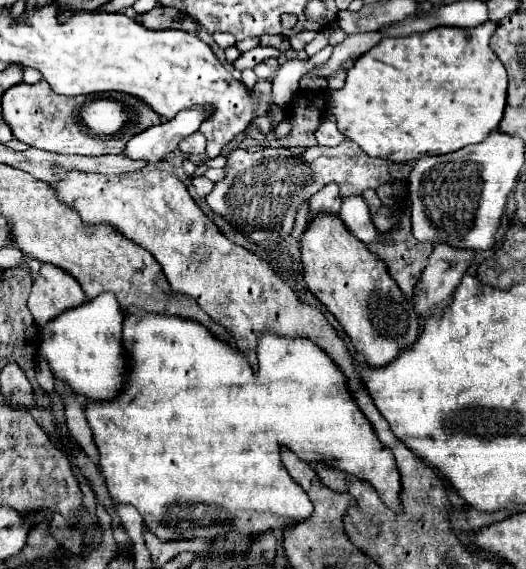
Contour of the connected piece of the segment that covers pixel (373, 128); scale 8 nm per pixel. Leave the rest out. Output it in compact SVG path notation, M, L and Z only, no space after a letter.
M487 20L471 30L441 26L423 34L383 38L355 60L341 90L327 92L329 112L335 114L339 132L357 142L365 154L393 162L409 162L425 154L449 154L483 142L503 118L507 90L505 68L489 48L495 28L497 24Z

